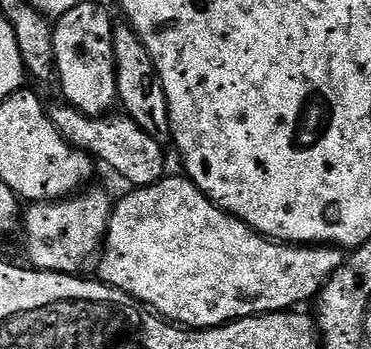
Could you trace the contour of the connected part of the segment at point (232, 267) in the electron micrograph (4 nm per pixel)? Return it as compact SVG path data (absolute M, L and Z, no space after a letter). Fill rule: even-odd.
M163 177L151 187L139 187L127 190L127 195L122 200L113 204L110 212L110 224L106 230L104 246L101 248L102 260L98 263L97 278L107 283L117 291L123 291L125 295L131 295L137 299L139 304L145 305L149 310L157 313L161 318L187 329L205 329L207 327L221 327L232 323L236 319L253 319L260 315L271 313L286 313L297 303L305 299L313 300L323 285L330 279L344 258L343 252L333 245L291 245L288 243L277 243L275 240L259 235L257 231L251 231L242 220L230 215L221 207L216 206L212 200L197 187L189 177L182 179L169 179Z

